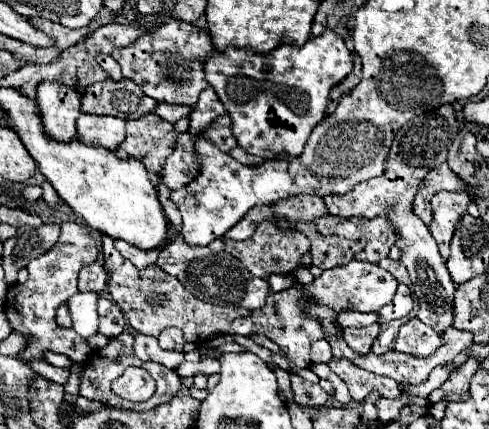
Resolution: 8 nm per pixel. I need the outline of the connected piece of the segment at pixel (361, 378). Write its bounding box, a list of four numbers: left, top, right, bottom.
[328,359,400,403]

